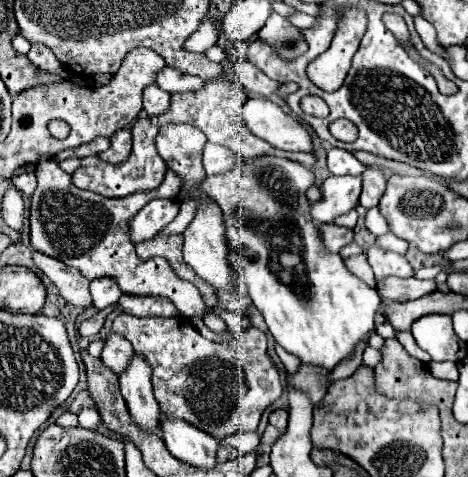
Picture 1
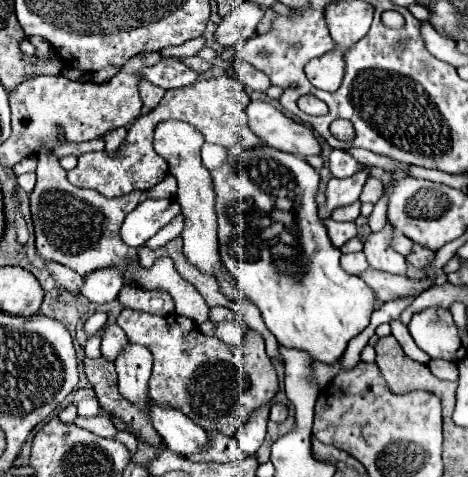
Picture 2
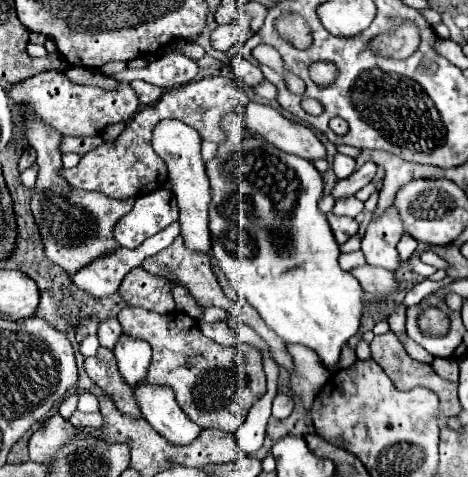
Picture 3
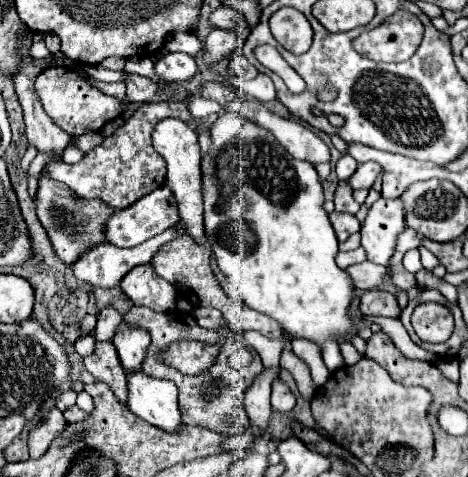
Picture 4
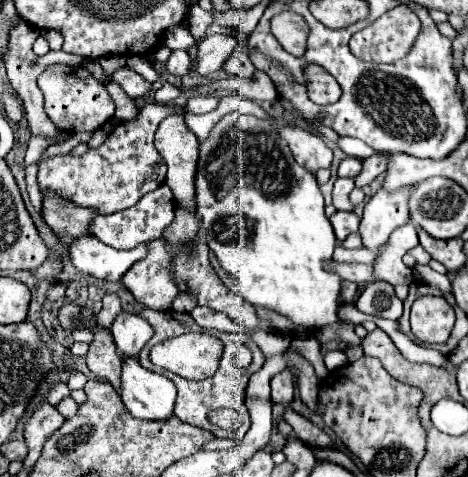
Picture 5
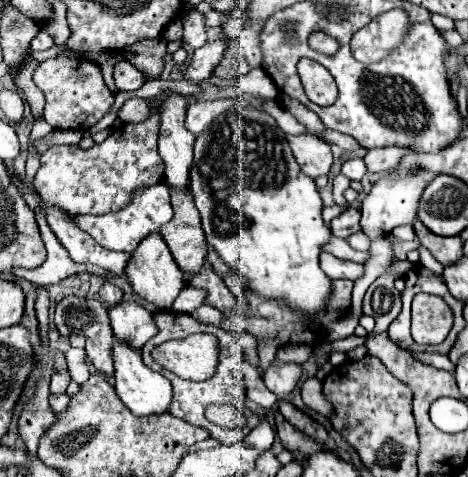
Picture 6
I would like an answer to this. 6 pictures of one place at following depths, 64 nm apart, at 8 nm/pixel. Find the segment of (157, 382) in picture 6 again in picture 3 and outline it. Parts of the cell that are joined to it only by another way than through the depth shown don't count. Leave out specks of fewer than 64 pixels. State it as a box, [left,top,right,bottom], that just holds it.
[134,384,202,446]

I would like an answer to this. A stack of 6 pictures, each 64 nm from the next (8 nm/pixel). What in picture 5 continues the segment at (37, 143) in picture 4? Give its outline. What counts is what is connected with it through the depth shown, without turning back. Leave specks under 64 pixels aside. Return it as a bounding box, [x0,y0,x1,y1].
[4,20,84,142]

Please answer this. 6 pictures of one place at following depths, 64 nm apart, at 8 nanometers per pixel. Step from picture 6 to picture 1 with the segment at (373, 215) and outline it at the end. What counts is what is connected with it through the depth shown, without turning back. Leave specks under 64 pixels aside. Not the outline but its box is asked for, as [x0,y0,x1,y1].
[368,246,414,282]

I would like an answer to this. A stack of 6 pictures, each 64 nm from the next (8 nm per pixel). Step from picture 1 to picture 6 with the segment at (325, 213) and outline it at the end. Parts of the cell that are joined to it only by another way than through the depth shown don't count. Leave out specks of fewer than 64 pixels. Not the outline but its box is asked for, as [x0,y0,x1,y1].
[364,148,412,174]

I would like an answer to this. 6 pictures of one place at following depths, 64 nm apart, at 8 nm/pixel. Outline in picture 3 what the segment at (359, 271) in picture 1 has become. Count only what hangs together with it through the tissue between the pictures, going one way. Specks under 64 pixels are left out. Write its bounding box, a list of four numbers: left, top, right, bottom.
[340,250,366,270]

